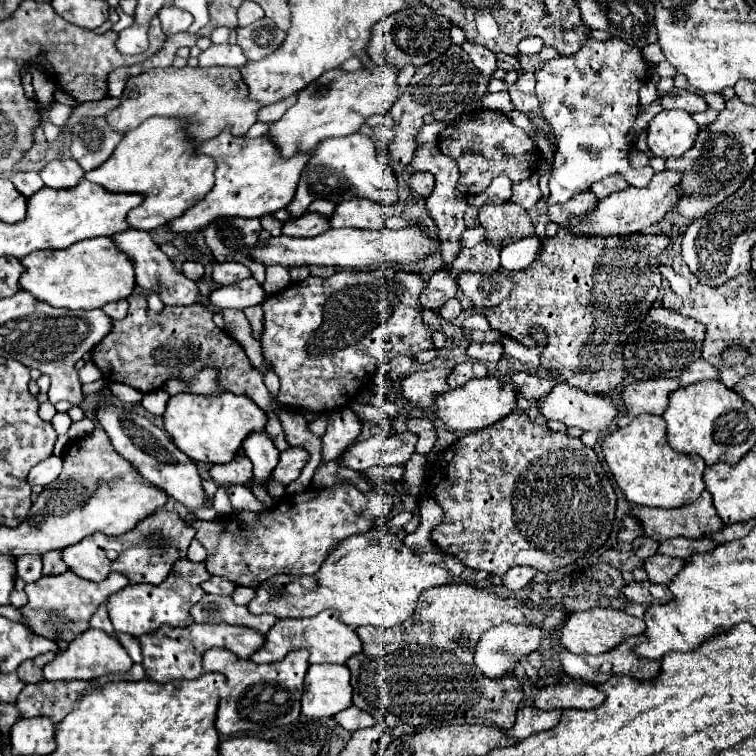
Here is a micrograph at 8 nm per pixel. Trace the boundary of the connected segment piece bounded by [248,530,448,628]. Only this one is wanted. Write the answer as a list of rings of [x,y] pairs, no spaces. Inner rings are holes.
[[[382,530],[350,536],[328,556],[320,570],[312,576],[274,576],[266,580],[256,598],[248,604],[254,614],[274,614],[290,618],[288,614],[304,614],[306,618],[322,610],[336,608],[340,620],[352,628],[372,624],[378,628],[392,628],[414,616],[414,608],[422,590],[442,586],[448,582],[448,570],[438,564],[426,564],[406,544]]]

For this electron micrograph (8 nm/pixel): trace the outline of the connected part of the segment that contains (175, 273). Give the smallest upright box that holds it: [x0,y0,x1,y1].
[112,230,202,306]

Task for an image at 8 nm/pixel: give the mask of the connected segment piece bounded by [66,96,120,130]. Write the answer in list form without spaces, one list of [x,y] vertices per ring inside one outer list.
[[[106,96],[104,100],[100,102],[88,102],[88,104],[82,104],[82,106],[74,106],[74,114],[66,126],[66,130],[72,130],[72,126],[76,122],[82,120],[82,116],[104,116],[108,112],[112,112],[116,106],[120,104],[120,98],[112,98],[112,96]]]

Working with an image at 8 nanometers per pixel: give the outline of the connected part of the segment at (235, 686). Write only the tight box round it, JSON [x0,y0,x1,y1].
[202,648,308,736]

